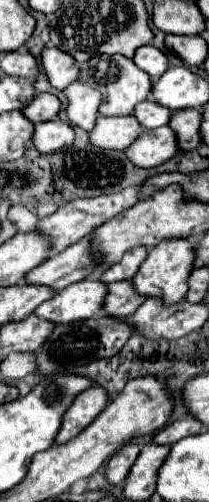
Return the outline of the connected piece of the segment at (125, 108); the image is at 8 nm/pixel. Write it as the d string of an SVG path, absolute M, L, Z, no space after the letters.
M115 55L115 57L107 57L105 59L95 59L95 61L89 61L89 63L83 63L79 65L83 75L81 75L81 81L99 89L101 95L103 95L103 103L99 107L99 111L103 115L131 115L135 105L145 101L149 95L151 95L151 75L147 75L145 71L141 71L131 59L123 57L123 55Z

